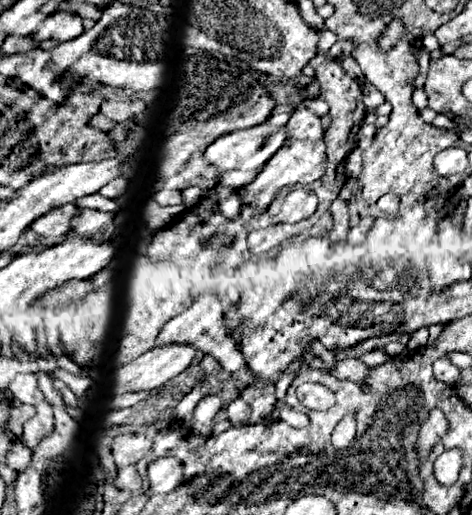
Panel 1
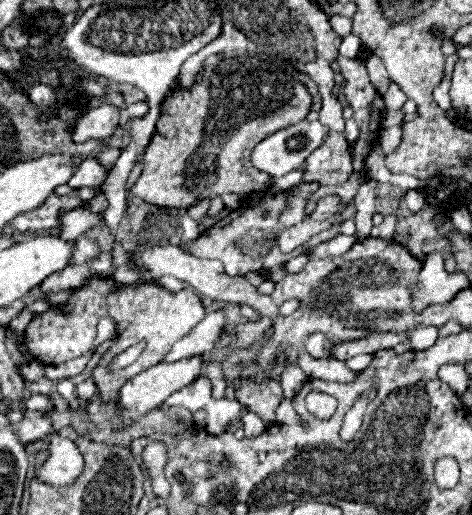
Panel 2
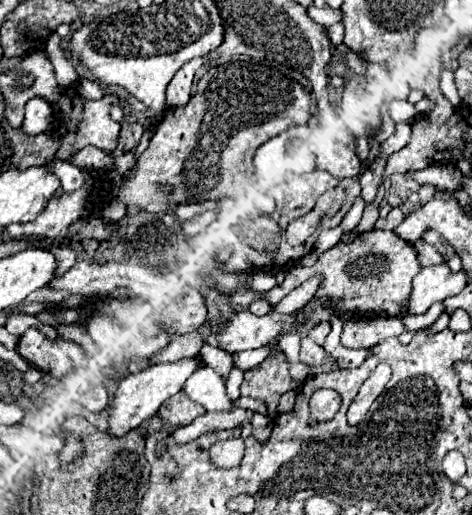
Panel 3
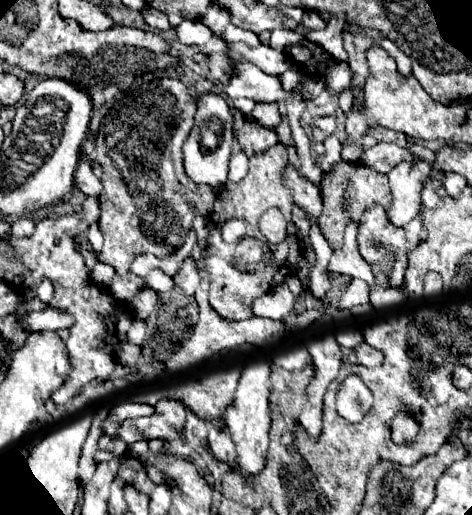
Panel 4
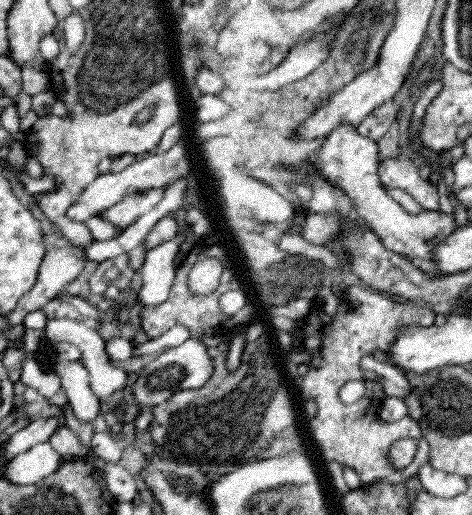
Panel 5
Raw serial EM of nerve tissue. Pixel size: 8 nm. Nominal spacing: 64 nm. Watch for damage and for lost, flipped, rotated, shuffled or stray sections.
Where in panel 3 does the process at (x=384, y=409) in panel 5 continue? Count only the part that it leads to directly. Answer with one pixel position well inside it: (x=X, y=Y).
(x=40, y=116)

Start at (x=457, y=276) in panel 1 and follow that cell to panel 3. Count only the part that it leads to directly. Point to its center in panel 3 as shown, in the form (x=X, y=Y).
(x=436, y=282)

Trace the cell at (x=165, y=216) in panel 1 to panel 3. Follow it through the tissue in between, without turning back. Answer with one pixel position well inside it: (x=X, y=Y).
(x=184, y=213)

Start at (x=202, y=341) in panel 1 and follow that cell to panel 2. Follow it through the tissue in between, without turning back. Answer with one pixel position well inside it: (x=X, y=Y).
(x=204, y=338)

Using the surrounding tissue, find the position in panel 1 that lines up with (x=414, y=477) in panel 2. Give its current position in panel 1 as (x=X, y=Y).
(x=414, y=473)

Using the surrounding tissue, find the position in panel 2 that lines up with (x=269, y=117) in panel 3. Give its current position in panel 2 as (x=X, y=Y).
(x=275, y=110)

